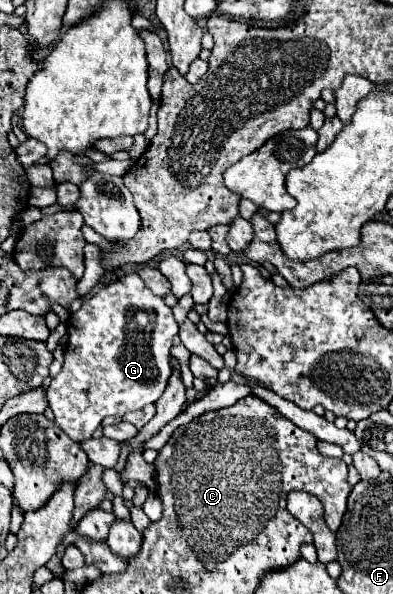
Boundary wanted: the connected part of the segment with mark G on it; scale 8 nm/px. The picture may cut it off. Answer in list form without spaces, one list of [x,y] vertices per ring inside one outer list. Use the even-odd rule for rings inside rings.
[[[125,272],[107,286],[101,286],[95,294],[85,296],[81,308],[67,322],[67,332],[69,342],[63,370],[51,380],[47,388],[47,402],[55,414],[55,424],[71,440],[83,442],[91,438],[105,416],[125,416],[127,412],[141,410],[145,404],[161,398],[171,376],[169,350],[173,346],[173,336],[179,332],[179,324],[163,298],[155,296],[137,276],[137,272]]]

